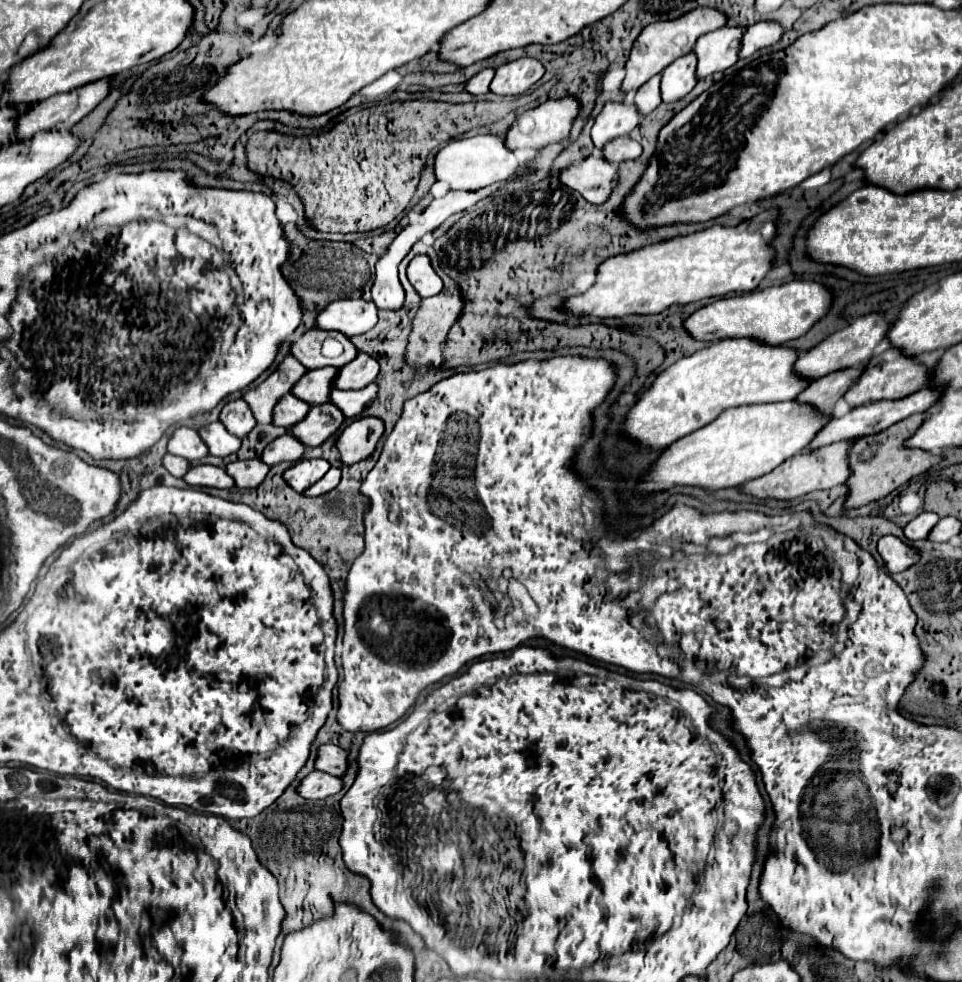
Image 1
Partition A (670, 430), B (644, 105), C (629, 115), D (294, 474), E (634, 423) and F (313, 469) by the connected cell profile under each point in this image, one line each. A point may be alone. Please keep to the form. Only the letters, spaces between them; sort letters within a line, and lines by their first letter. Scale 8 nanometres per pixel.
A E
B
C
D F

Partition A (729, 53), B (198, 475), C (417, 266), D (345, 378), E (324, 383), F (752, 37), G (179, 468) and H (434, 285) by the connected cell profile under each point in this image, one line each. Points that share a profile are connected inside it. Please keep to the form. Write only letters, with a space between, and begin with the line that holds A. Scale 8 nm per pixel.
A
B
C H
D
E
F
G

